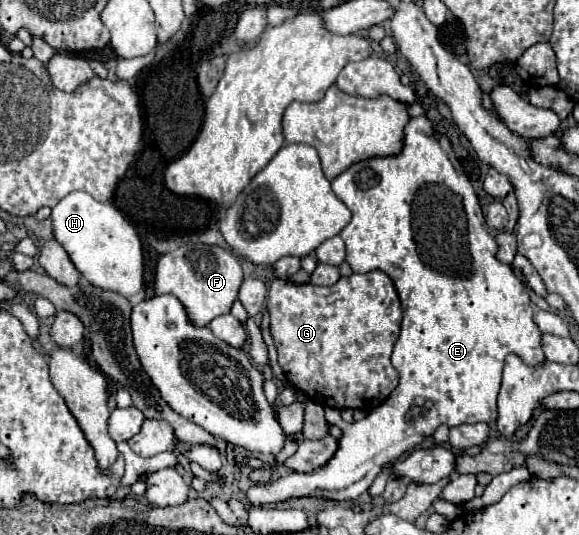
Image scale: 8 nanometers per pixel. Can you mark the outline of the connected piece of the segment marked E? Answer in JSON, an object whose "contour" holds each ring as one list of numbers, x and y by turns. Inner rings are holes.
{"contour":[[425,116,419,118,411,118,409,124,405,126,405,144,403,144,403,152,397,156,387,156,387,158,369,158,363,162,353,164,351,168,347,168,343,174,339,174,333,180,333,192,337,194,339,200,345,202,345,206,351,210,353,218,351,222,341,230,341,238,347,246,347,262,353,268,353,272,369,272,369,270,383,270,395,284,399,300,401,300,401,310,403,310,403,324,401,324,401,334,395,342,393,348,393,356,391,362,395,366,395,370,401,374,401,382,399,386,393,390,393,394,377,408,373,408,363,420,359,422,346,422,340,417,340,410,325,406,324,416,328,423,338,426,343,430,343,436,337,442,337,450,333,454,333,458,327,460,327,464,319,466,313,472,293,472,287,476,277,478,275,482,269,484,251,484,249,490,245,492,247,500,251,502,251,506,265,506,265,504,281,504,285,500,291,498,303,498,303,496,313,496,313,498,327,498,327,500,355,500,359,498,363,492,367,492,367,488,373,484,375,476,383,470,385,464,393,462,395,458,399,458,401,454,405,454,407,450,413,450,415,446,423,444,425,438,431,438,433,432,437,430,437,426,445,424,449,428,465,424,465,422,493,422,497,420,497,394,499,394,499,386,501,386,501,372,503,372,503,364,505,364,505,356,509,354,517,354,527,366,543,366,545,364,545,356,541,350,541,330,539,326,533,322,533,306,529,300,529,292,525,288,525,284,515,278,511,266,501,264,497,260,497,250,499,244,495,240,495,236,489,236,489,232,485,230,485,218,477,200,477,194,472,186,468,175,462,170,462,166,455,155,451,142,439,134,433,126,433,122]]}

